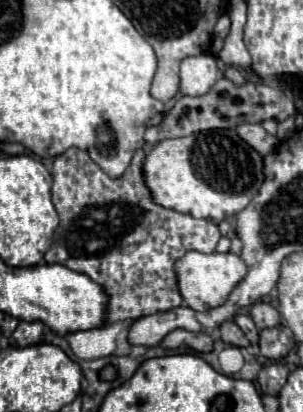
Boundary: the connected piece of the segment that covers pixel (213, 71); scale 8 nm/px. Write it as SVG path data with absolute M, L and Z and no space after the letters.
M213 55L187 57L181 61L181 95L205 95L217 81L217 59Z

